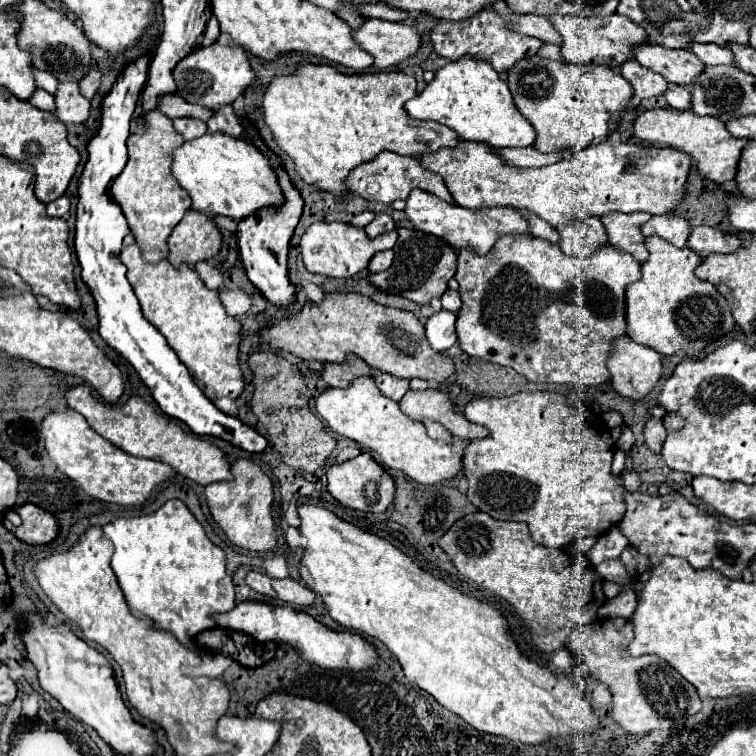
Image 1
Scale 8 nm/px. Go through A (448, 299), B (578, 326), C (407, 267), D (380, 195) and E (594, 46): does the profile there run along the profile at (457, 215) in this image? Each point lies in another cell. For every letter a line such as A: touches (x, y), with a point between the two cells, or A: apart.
A: apart
B: touches (494, 245)
C: touches (437, 237)
D: touches (429, 193)
E: apart

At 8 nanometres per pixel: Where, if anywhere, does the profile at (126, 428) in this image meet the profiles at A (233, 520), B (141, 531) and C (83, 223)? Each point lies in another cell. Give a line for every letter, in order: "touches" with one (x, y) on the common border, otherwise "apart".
A: touches (223, 480)
B: apart
C: touches (164, 414)

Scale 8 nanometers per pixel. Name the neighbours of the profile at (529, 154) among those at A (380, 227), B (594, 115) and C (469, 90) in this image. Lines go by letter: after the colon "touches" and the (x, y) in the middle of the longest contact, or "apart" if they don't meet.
A: apart
B: touches (548, 153)
C: touches (512, 147)

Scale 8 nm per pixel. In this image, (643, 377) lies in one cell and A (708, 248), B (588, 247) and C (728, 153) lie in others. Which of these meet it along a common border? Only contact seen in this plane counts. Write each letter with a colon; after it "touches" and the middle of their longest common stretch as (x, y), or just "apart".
A: apart
B: apart
C: apart

